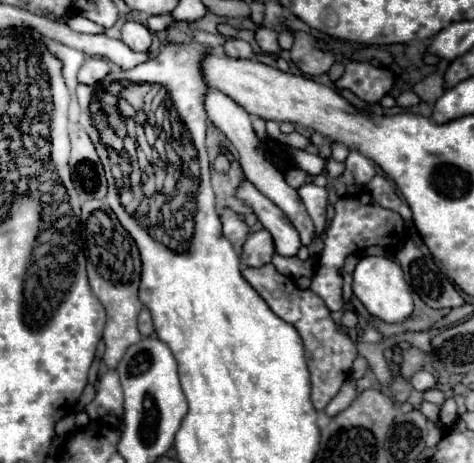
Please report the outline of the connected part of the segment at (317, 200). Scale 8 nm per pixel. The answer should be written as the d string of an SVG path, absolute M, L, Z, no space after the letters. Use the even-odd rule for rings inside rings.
M308 183L308 185L300 187L298 193L300 193L300 199L302 199L308 215L312 217L312 221L316 225L316 233L322 235L322 231L326 227L326 207L328 207L326 189L318 187L314 183Z

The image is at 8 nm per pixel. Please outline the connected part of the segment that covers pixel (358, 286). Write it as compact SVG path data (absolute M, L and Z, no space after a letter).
M364 257L354 269L354 281L352 281L354 295L362 301L362 305L368 309L370 315L386 321L386 323L404 323L412 315L412 297L410 287L404 281L404 273L400 265L396 265L390 257Z

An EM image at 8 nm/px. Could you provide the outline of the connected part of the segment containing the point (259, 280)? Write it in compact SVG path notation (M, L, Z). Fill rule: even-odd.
M272 263L258 267L258 269L246 267L242 271L242 277L258 291L258 295L270 305L270 309L280 319L292 323L296 327L296 331L300 333L300 337L304 341L304 351L306 351L304 357L306 357L306 363L310 369L312 403L318 411L322 411L330 403L330 399L338 393L342 383L346 381L352 361L358 357L356 345L350 341L348 335L340 335L334 319L330 317L328 307L316 293L312 293L310 289L298 289L294 285L294 279L278 273Z

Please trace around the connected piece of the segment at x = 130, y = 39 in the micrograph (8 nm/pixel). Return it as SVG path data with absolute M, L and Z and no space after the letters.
M126 21L122 25L122 41L134 51L146 51L152 43L152 33L138 21Z

